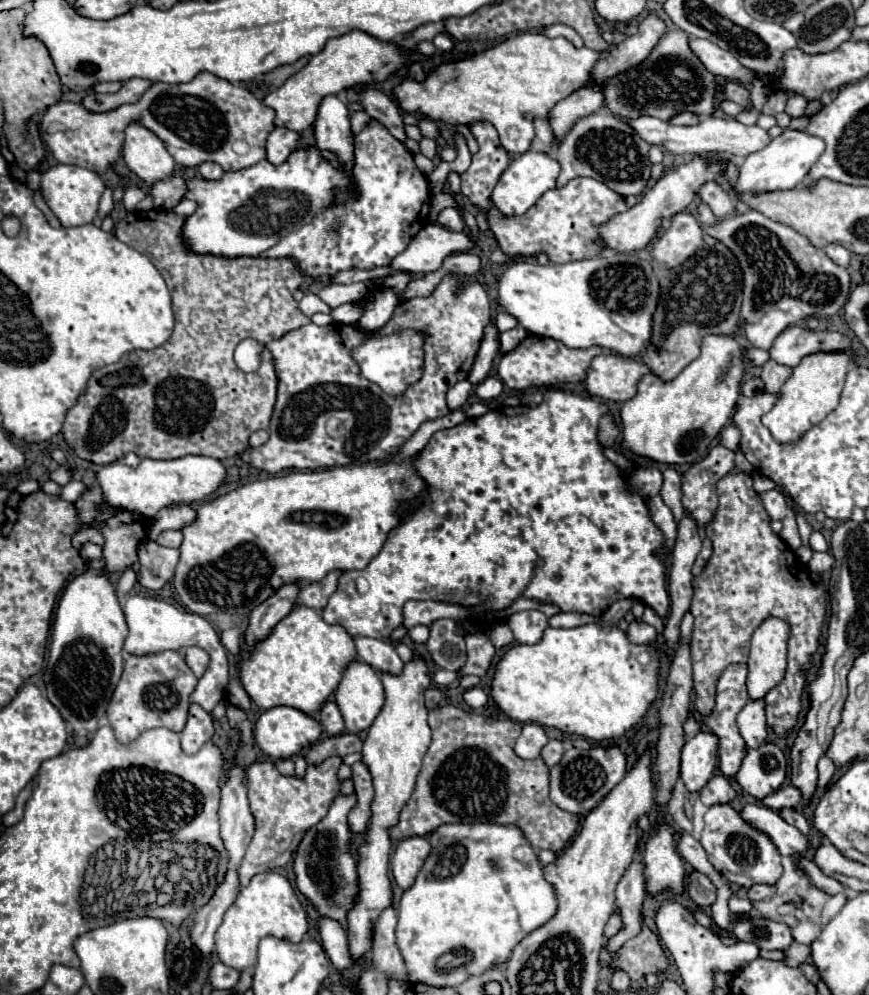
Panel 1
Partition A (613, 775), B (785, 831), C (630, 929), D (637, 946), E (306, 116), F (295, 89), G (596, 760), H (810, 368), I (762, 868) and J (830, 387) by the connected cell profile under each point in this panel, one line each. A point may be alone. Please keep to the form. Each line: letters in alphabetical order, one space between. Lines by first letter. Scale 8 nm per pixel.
A G
B
C
D
E F
H J
I

